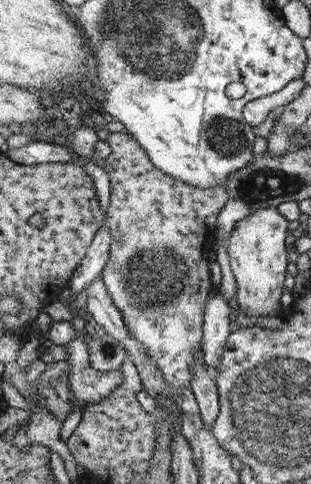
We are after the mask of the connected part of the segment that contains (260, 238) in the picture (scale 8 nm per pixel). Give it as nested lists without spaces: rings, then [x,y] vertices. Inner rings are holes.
[[[275,207],[255,210],[236,224],[227,243],[231,270],[237,283],[237,307],[247,316],[277,316],[283,280],[287,274],[287,230],[289,222]]]

